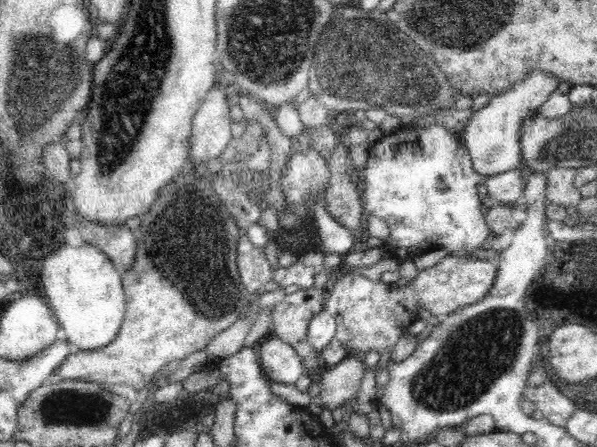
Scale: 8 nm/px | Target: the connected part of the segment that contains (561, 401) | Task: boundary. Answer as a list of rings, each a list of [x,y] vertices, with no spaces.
[[[545,381],[537,387],[525,386],[522,397],[533,401],[545,419],[563,428],[575,408],[579,407],[579,404],[567,397],[553,381]]]

